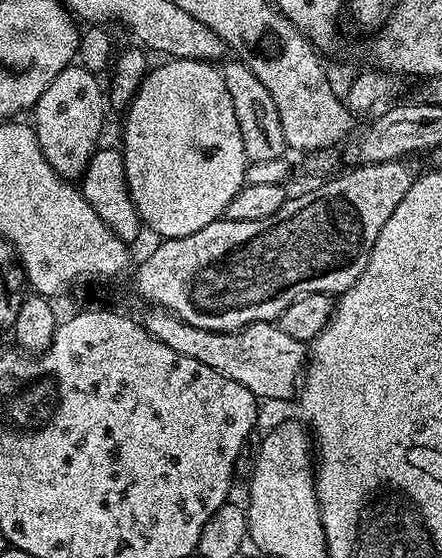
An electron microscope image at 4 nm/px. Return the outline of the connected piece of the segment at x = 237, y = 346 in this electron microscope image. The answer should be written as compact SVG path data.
M152 308L149 311L149 314L142 318L142 324L157 340L166 344L166 348L174 348L174 352L190 356L190 360L198 360L206 364L206 368L214 368L214 372L222 372L222 376L242 384L242 388L249 390L257 400L288 398L292 393L292 397L297 393L298 383L306 369L306 346L305 343L294 340L294 336L286 336L286 332L282 332L279 325L271 322L255 322L243 326L241 330L207 330L186 324L169 310Z

